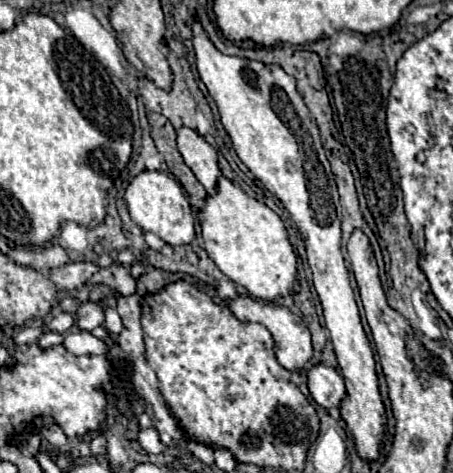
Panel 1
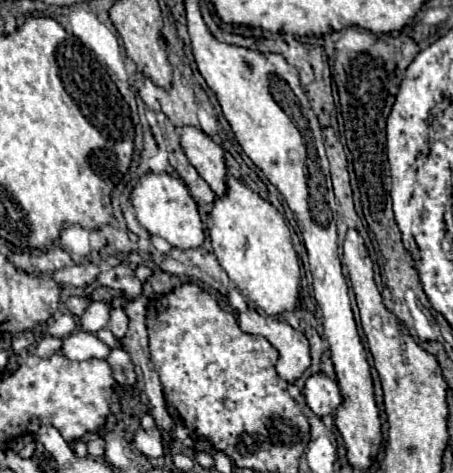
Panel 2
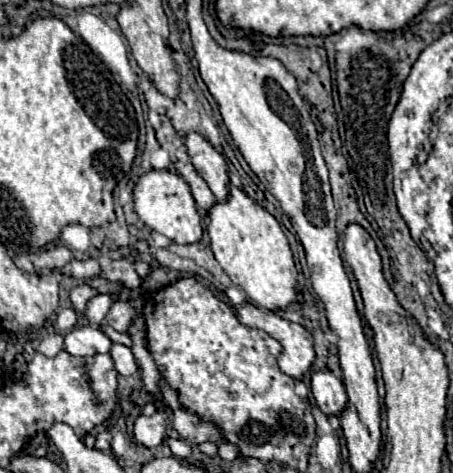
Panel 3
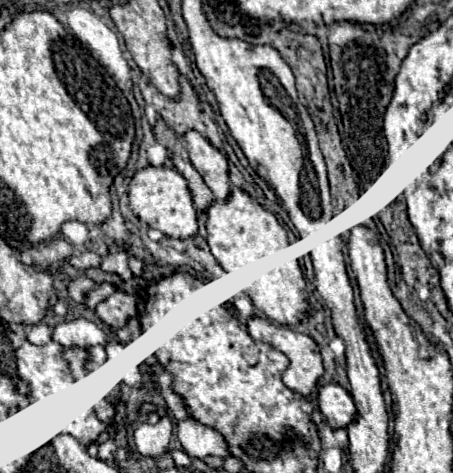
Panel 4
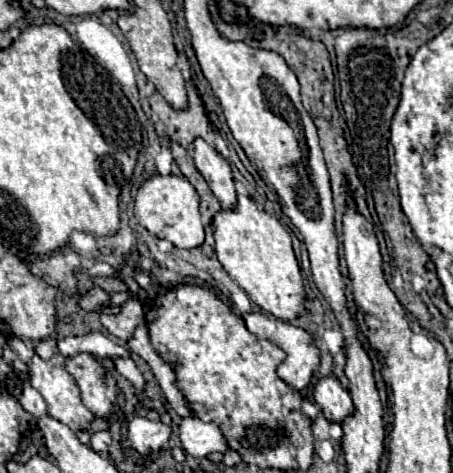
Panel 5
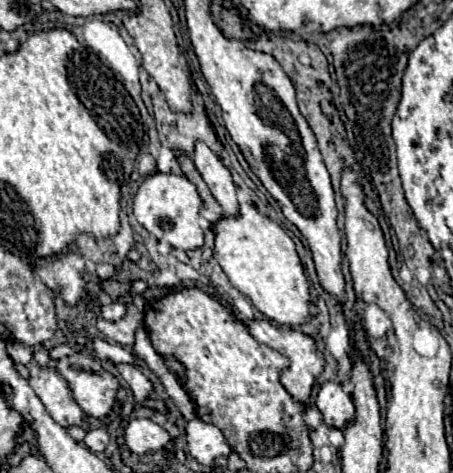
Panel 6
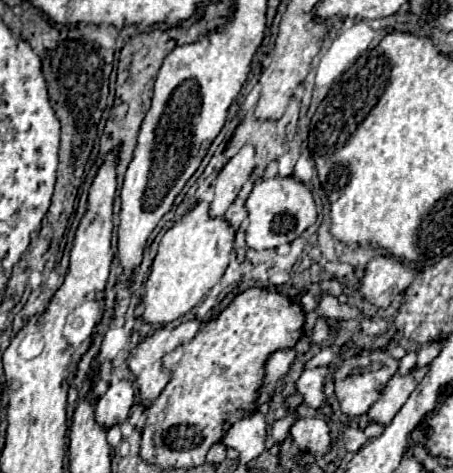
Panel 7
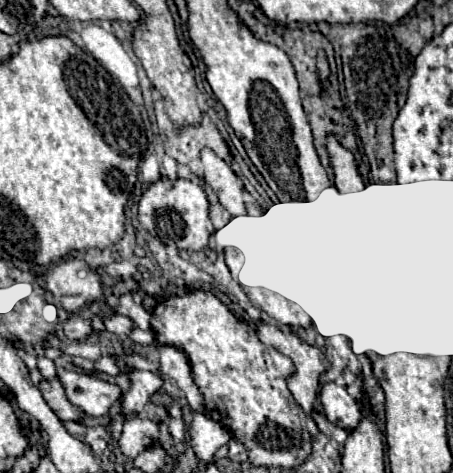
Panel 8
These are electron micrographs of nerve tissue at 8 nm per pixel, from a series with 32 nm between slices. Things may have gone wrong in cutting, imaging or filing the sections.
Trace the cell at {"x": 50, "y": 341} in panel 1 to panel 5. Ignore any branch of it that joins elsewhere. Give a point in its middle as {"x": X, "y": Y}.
{"x": 46, "y": 348}

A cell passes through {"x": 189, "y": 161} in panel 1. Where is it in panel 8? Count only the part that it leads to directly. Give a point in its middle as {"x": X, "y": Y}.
{"x": 219, "y": 175}

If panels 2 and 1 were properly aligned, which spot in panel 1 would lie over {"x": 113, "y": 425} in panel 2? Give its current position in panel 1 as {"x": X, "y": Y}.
{"x": 113, "y": 422}

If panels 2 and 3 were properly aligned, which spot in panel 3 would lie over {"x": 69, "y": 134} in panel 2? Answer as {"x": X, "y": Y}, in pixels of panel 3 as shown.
{"x": 72, "y": 133}

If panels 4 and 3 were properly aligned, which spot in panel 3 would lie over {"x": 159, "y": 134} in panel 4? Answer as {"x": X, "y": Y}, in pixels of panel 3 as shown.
{"x": 164, "y": 139}

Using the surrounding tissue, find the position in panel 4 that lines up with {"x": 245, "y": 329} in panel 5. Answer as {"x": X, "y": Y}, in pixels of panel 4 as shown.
{"x": 251, "y": 337}

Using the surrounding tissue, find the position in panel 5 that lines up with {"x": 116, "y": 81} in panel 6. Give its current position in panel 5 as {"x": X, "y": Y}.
{"x": 113, "y": 84}

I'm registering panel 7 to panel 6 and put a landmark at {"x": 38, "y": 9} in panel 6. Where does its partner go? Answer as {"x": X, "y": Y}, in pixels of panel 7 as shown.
{"x": 420, "y": 8}

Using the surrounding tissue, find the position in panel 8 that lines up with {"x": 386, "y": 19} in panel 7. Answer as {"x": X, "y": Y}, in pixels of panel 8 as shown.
{"x": 66, "y": 19}

